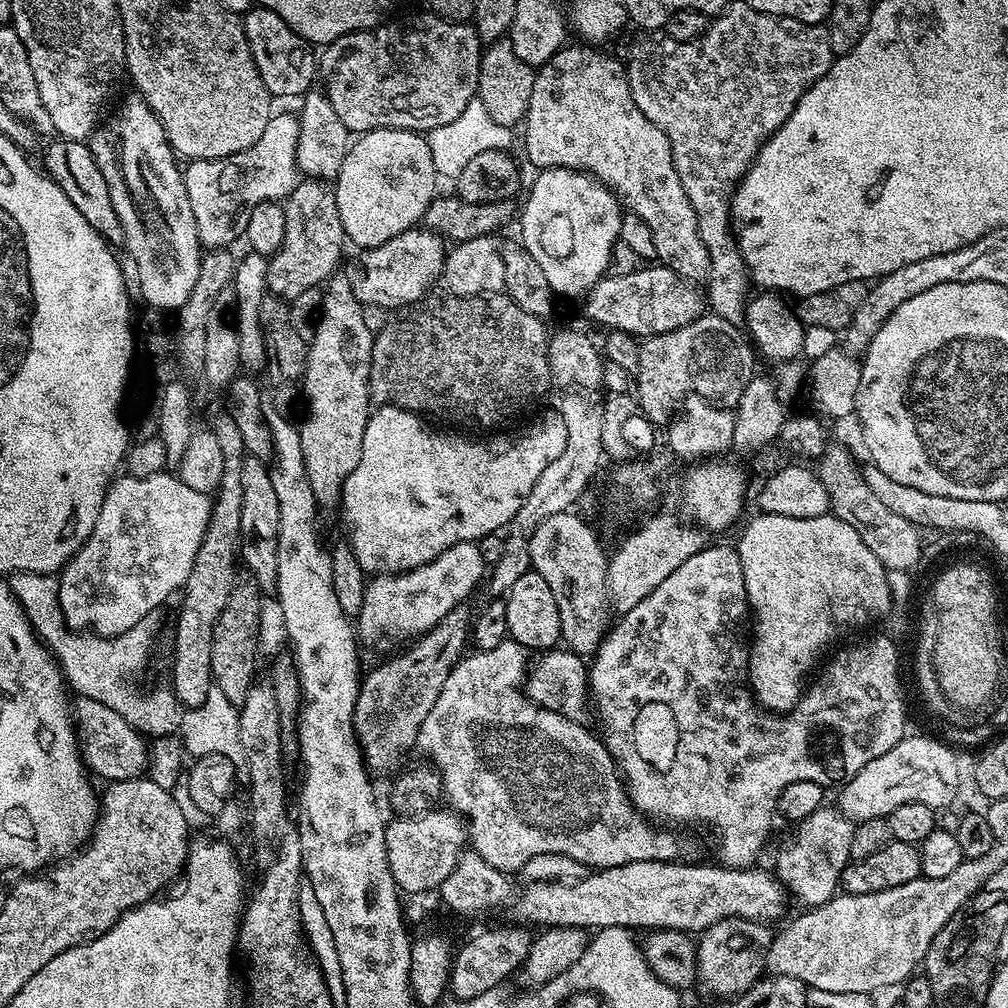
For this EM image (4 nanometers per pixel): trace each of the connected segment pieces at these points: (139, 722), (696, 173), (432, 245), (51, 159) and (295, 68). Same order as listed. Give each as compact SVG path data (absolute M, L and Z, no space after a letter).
M14 572L7 577L14 598L27 614L32 629L37 637L50 649L58 661L60 670L69 689L73 688L76 696L94 698L94 702L102 702L102 706L110 706L110 710L118 710L130 726L134 726L145 737L176 736L180 730L182 706L176 700L171 687L156 688L153 692L139 692L128 685L128 679L136 676L148 664L148 655L152 652L152 639L156 636L155 615L142 618L130 630L120 636L97 636L81 634L70 630L62 622L60 603L58 602L59 579L46 572Z
M747 2L735 4L733 3L719 13L709 23L708 29L699 38L690 42L674 42L674 38L670 38L667 31L664 30L645 31L641 35L644 36L641 40L633 42L632 57L626 60L630 94L634 98L638 110L642 110L642 114L646 114L646 118L650 118L650 122L654 122L654 126L658 126L666 134L674 158L674 170L678 170L678 178L682 182L682 190L686 190L686 198L690 202L690 206L694 206L694 214L698 222L698 234L710 254L710 270L706 281L706 287L708 287L708 290L706 289L707 303L715 315L729 318L735 317L735 312L743 313L745 311L746 301L750 296L750 291L748 292L748 288L750 289L750 273L740 253L740 247L736 244L736 233L732 227L732 196L736 193L736 186L748 172L748 167L756 160L756 155L760 152L762 145L786 122L786 118L790 118L790 114L802 98L802 94L806 94L806 90L810 86L814 86L814 82L822 79L832 68L834 59L832 42L828 38L827 27L819 24L807 24L801 20L786 18L785 16L771 16L765 12L754 10Z
M424 226L406 229L398 237L367 249L354 276L354 291L365 305L395 310L412 304L433 291L432 283L441 279L444 271L446 240Z
M56 138L44 152L42 168L48 179L62 189L66 198L74 202L74 206L78 206L82 218L86 218L86 222L90 222L90 226L94 226L94 230L98 230L98 234L103 236L109 245L123 245L124 231L114 210L114 202L110 200L110 186L106 186L106 178L102 178L102 170L98 170L98 162L85 141Z
M254 6L243 13L246 38L250 42L250 54L254 54L254 62L258 66L258 74L262 74L262 82L273 97L296 96L303 97L309 88L313 87L318 76L318 56L313 45L303 40L274 10Z

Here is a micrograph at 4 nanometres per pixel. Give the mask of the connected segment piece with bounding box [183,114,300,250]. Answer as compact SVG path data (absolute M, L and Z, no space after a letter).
M273 115L262 138L246 150L221 160L193 160L183 169L186 194L194 210L196 229L205 249L227 249L244 236L254 206L287 198L298 183L296 147L299 119L295 115Z

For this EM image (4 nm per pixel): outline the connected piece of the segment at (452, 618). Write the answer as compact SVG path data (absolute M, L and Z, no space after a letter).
M463 603L450 610L442 622L413 643L416 644L413 648L406 649L389 664L378 665L369 676L367 673L363 677L352 725L356 741L364 753L365 765L373 773L395 773L405 763L404 755L413 751L422 722L426 722L426 714L430 714L430 706L438 702L438 694L442 686L446 686L450 670L465 655L464 643L469 643L470 629L474 624L473 613L468 613L468 607Z

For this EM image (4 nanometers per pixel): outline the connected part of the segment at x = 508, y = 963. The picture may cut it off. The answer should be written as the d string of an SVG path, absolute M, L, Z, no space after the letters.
M516 926L516 927L520 927L520 928L496 928L494 930L486 930L472 937L461 949L460 947L457 949L457 952L455 953L455 956L453 959L452 977L449 979L449 989L451 990L451 993L453 994L453 997L455 999L460 999L460 1000L474 999L475 997L483 994L484 992L492 989L493 987L503 985L506 982L504 980L514 970L519 971L521 969L521 966L523 965L525 959L527 958L527 954L529 954L529 950L531 948L531 944L534 939L534 934L533 934L533 931L529 927L526 927L526 926Z

